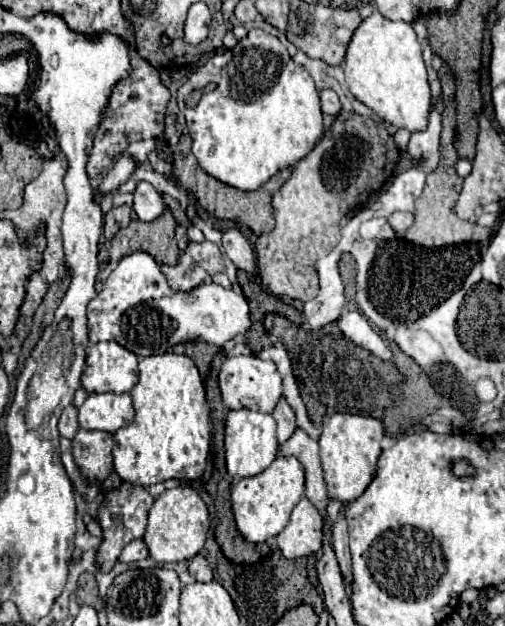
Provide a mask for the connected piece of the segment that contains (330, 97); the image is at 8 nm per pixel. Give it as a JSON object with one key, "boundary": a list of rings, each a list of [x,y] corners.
{"boundary":[[[320,90],[320,102],[324,114],[338,114],[340,112],[340,100],[334,90]]]}

